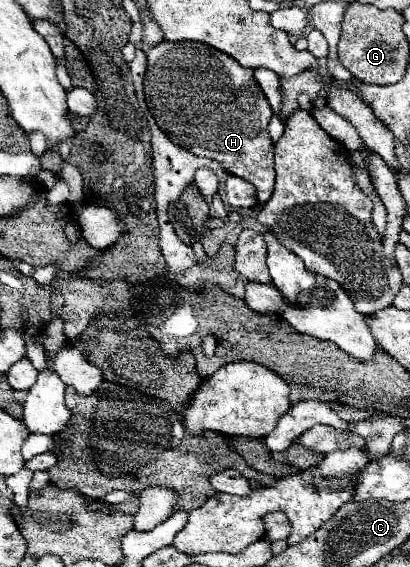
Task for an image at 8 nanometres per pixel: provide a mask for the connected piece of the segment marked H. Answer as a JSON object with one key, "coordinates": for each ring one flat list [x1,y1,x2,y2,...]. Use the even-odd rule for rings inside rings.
{"coordinates":[[160,42,148,50,148,68,144,76,144,96,146,104,158,124,158,128,170,138,172,144,186,148,196,156,204,156,222,164,228,174,244,178,256,188,258,204,264,204,274,190,274,160,272,160,272,140,268,134,268,122,272,118,272,108,266,96,260,92,256,80,252,80,252,70,236,64,228,54,202,42]]}

